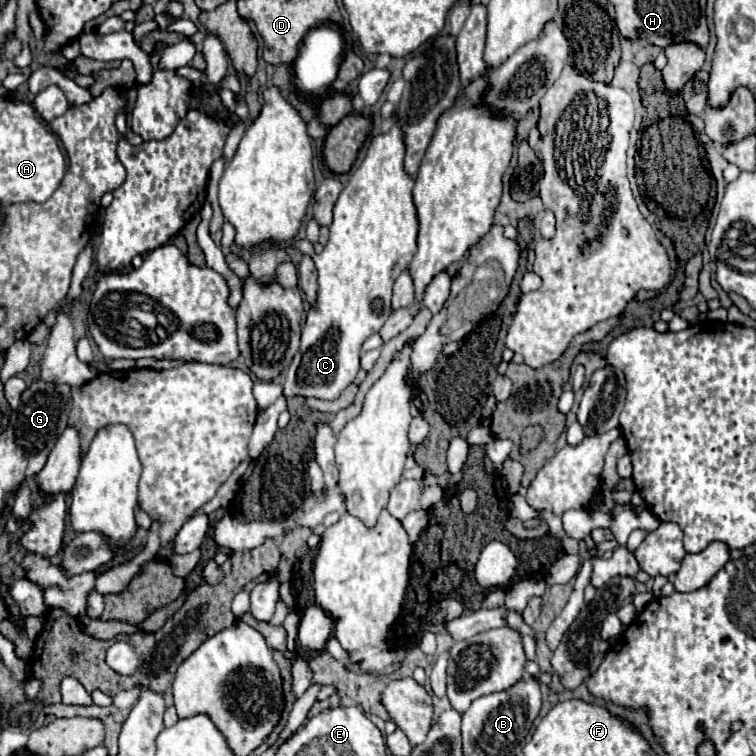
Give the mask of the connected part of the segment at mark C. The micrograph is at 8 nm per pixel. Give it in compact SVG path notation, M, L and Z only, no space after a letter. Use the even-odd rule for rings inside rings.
M395 118L387 134L381 134L371 140L363 164L357 168L349 184L339 194L339 200L333 208L333 224L329 226L331 230L329 242L321 254L313 256L319 272L317 302L311 304L307 312L307 320L303 324L301 334L301 348L295 354L283 382L283 394L287 398L291 398L291 394L309 394L321 400L337 400L339 394L355 380L361 368L359 356L363 342L371 334L379 332L389 314L393 312L391 308L393 284L401 274L401 270L409 266L413 254L417 252L417 232L419 232L417 210L413 206L411 196L413 178L403 170L403 156L405 156L403 134Z

